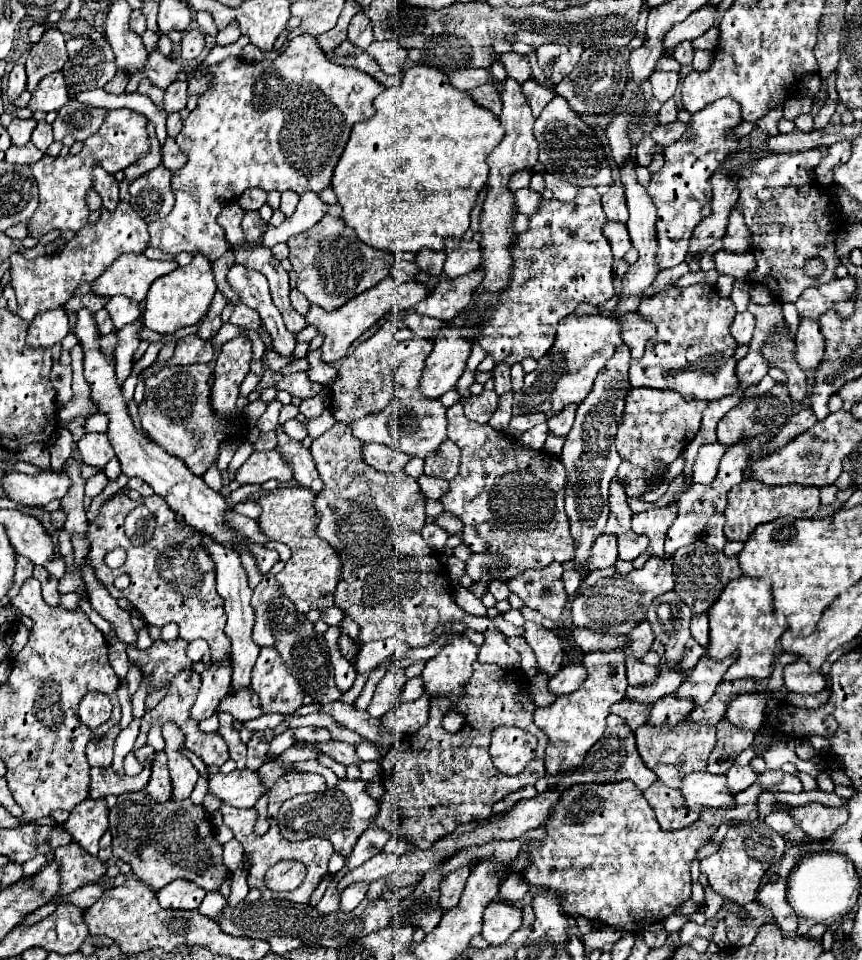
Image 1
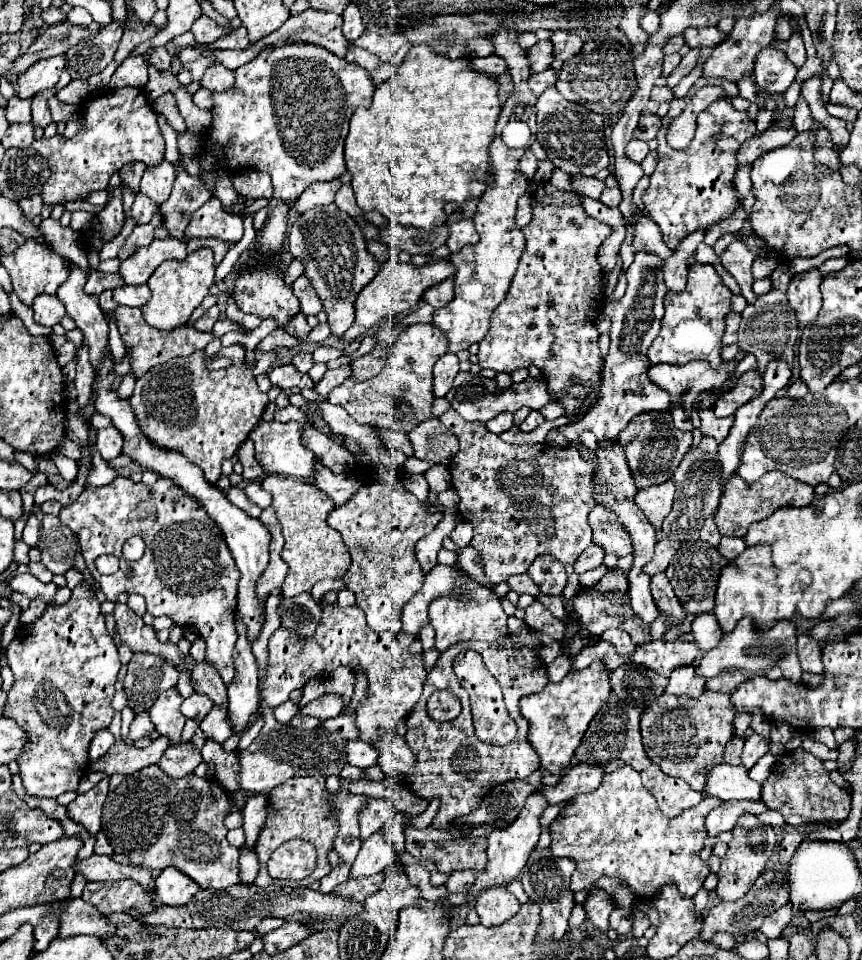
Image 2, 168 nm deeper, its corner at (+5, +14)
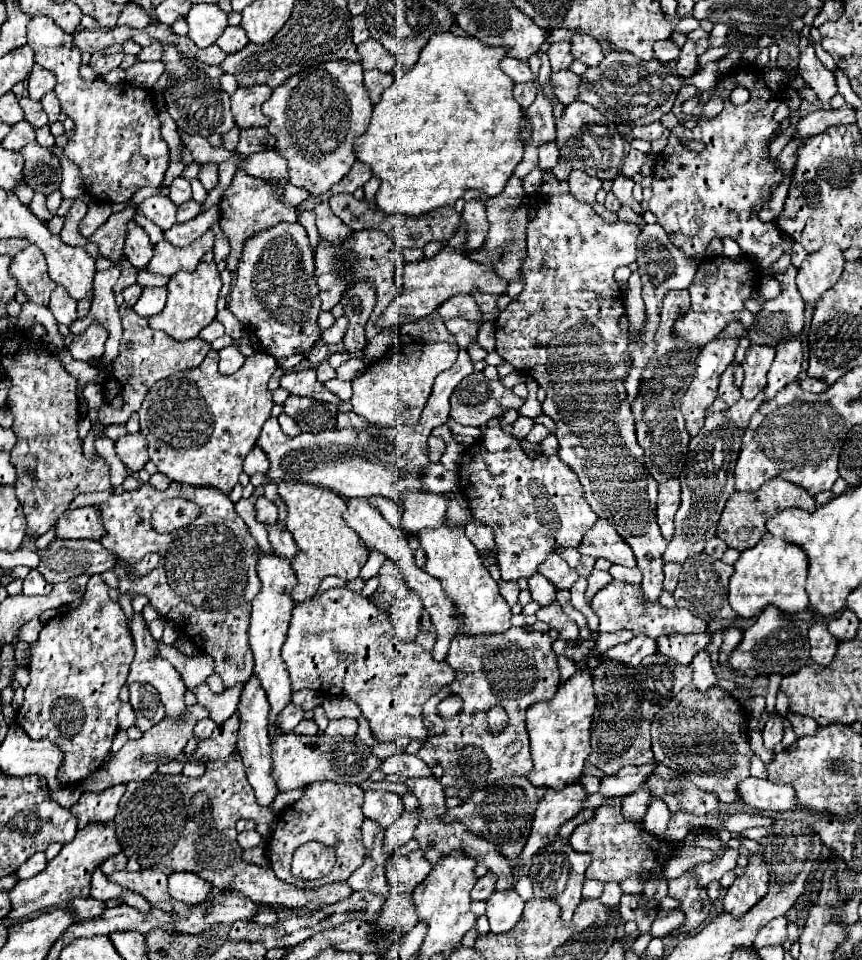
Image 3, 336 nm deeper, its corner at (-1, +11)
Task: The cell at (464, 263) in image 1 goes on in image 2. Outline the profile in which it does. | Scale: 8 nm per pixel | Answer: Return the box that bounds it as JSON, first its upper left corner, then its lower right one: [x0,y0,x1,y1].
[446,219,478,253]

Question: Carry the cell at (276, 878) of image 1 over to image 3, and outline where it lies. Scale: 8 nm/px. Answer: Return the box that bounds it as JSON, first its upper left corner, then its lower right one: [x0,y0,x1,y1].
[292,842,334,880]

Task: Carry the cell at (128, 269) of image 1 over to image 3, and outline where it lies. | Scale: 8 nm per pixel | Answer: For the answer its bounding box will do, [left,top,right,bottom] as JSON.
[146,232,214,276]

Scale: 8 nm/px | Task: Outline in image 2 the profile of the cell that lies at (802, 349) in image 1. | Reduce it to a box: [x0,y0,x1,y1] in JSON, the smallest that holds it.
[788,269,822,323]

